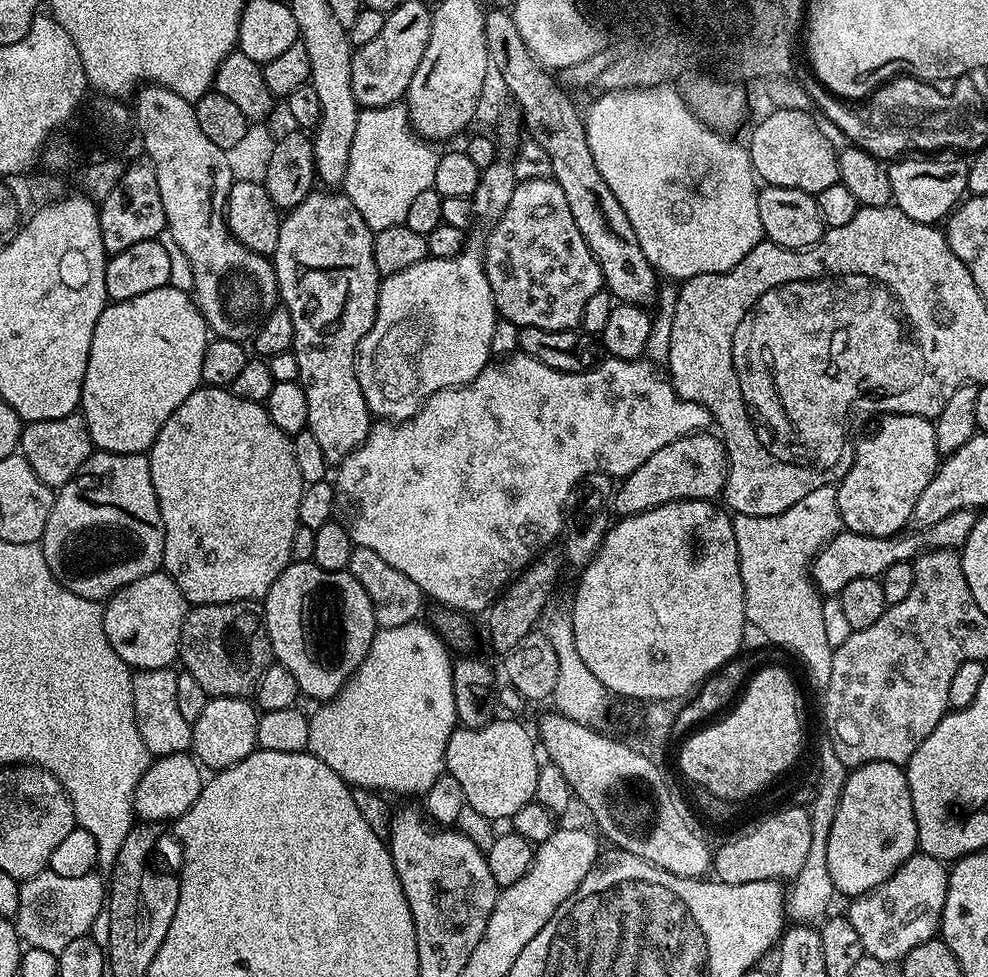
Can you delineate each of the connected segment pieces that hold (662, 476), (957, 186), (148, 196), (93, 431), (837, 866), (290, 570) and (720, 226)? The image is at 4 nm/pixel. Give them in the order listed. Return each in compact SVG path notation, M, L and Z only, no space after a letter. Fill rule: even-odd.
M692 433L676 439L662 446L661 450L642 462L637 470L623 477L612 499L612 508L618 512L616 514L632 516L678 500L715 499L723 491L728 477L728 452L717 435L709 434Z
M900 158L897 164L887 165L890 174L890 190L895 207L902 210L914 222L936 224L943 221L965 199L968 192L968 164L963 159L940 160L944 158Z
M132 162L125 167L122 178L118 178L114 190L110 190L110 194L106 194L106 198L99 201L98 204L102 242L104 243L104 251L108 254L130 250L130 246L134 246L138 242L157 239L161 235L159 232L163 233L166 228L166 210L162 210L162 194L158 191L158 174L151 163L136 163L140 162Z
M175 286L149 290L146 294L138 294L138 298L117 300L105 304L102 314L94 326L94 338L90 342L90 358L86 362L86 378L82 382L79 406L79 411L84 417L93 445L99 451L113 452L114 454L147 453L148 449L152 447L152 443L158 438L158 430L162 430L166 418L170 418L170 414L174 414L174 410L178 410L178 406L182 406L182 402L186 402L186 398L190 398L190 394L194 394L194 390L201 387L202 358L206 354L209 339L210 329L208 323L204 321L204 316L201 314L200 309L197 308L195 299L189 293L187 296L182 289L175 288Z
M870 762L851 769L838 802L838 814L834 814L834 826L830 826L830 842L826 846L826 862L830 866L833 889L847 898L865 896L886 882L886 878L895 874L917 852L916 819L914 806L910 802L907 771L901 765L890 762Z
M293 562L284 568L282 574L278 574L274 586L270 586L264 596L262 611L275 663L294 674L294 682L298 682L301 697L309 696L315 702L330 701L340 693L344 683L356 673L366 658L378 631L376 608L370 594L362 590L357 580L346 570L322 570L311 562Z
M668 84L658 85L655 88L632 88L622 89L621 92L605 92L597 98L598 100L589 108L588 114L586 110L586 115L583 117L590 153L593 154L594 164L605 180L606 186L610 188L618 204L626 212L626 217L630 220L634 233L637 234L637 240L641 244L646 261L661 277L666 276L664 278L672 282L683 282L698 274L729 272L731 268L738 266L738 262L742 262L742 258L746 258L746 254L750 254L750 250L754 250L754 246L763 243L765 235L757 206L758 177L752 170L752 159L748 157L747 147L743 143L735 144L732 138L703 124L688 109L681 93L677 89L675 92Z

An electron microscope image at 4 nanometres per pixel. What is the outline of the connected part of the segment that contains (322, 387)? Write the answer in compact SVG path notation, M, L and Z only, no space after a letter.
M314 190L281 219L278 246L270 257L283 307L288 308L290 318L294 318L294 342L290 350L298 358L298 383L306 394L306 430L314 434L318 446L322 446L322 454L326 454L332 466L339 466L352 451L359 448L368 431L374 427L374 417L368 411L366 398L362 398L362 386L358 386L356 377L356 351L362 338L366 338L374 326L382 279L374 262L373 235L370 226L362 222L362 214L354 210L354 202L350 202L348 196L336 190Z

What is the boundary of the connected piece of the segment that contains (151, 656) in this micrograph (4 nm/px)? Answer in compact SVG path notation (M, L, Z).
M157 570L122 586L113 596L109 596L103 605L106 638L114 646L116 656L122 658L132 670L145 672L159 668L172 668L180 654L180 635L184 629L184 620L189 614L190 605L172 577L163 570Z

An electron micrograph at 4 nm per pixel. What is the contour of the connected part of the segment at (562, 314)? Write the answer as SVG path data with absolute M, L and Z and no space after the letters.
M556 179L519 181L510 206L491 228L482 251L497 313L520 329L579 329L582 309L591 296L601 291L604 276L575 225Z

